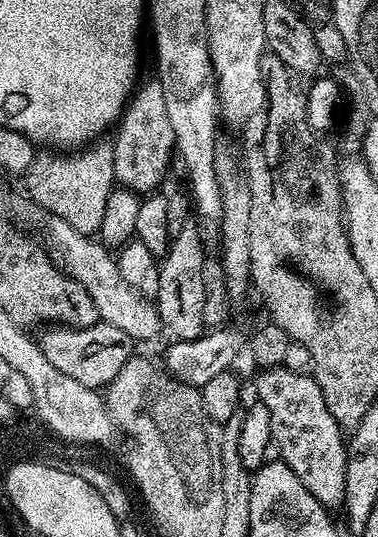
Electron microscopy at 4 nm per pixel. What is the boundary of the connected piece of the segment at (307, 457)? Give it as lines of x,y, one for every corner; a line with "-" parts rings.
285,366
269,367
258,372
255,391
272,418
271,439
281,448
281,461
297,473
301,485
328,509
339,509
345,497
345,461
347,445
344,428
329,413
325,397
314,374
293,373

